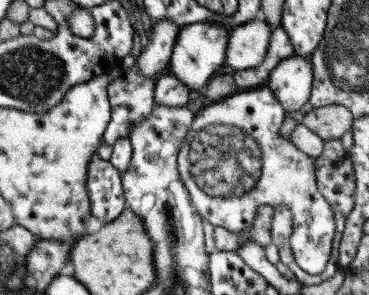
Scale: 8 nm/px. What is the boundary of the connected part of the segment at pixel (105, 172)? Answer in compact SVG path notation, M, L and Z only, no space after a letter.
M97 153L92 154L88 167L88 194L92 216L105 223L120 217L127 206L118 169L110 161L100 159Z

